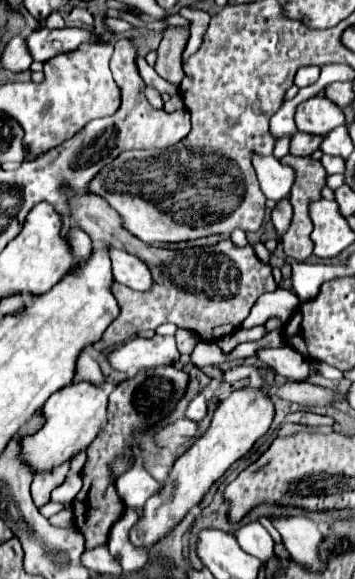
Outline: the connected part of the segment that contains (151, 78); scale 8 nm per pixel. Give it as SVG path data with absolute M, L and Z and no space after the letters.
M138 56L138 62L136 62L136 64L138 64L140 76L142 76L142 80L146 82L146 85L155 87L160 94L164 94L164 92L170 94L170 96L177 94L177 86L158 76L156 70L146 62L146 58L144 58L144 56Z

